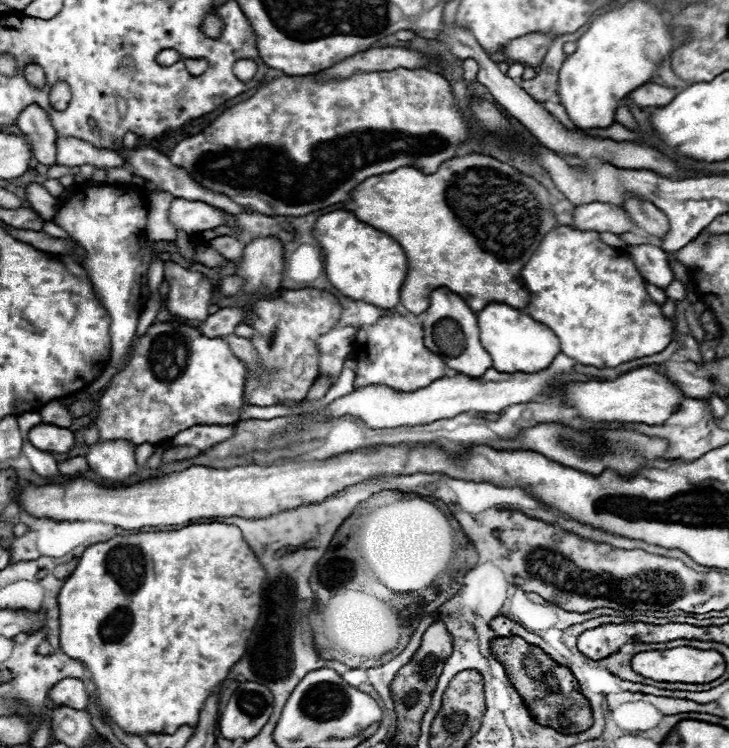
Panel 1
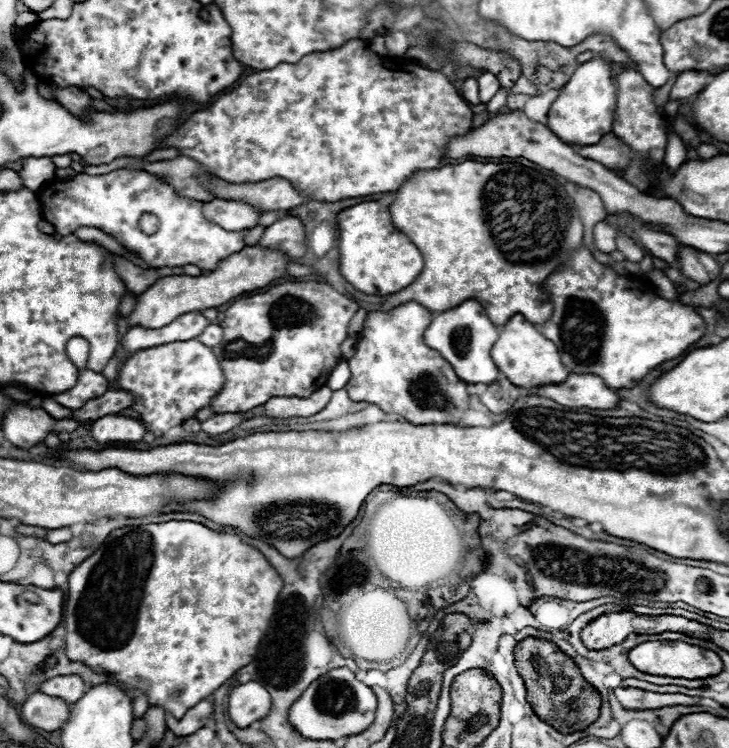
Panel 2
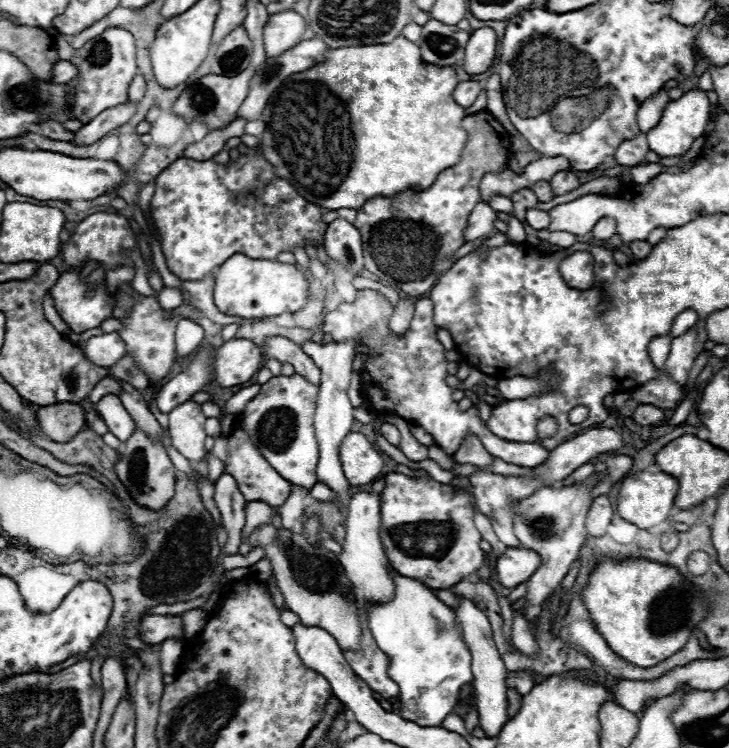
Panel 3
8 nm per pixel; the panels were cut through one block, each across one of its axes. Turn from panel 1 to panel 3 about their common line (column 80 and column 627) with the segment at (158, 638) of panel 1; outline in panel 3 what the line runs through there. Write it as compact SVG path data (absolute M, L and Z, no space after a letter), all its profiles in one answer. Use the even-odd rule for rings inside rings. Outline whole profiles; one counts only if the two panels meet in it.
M604 556L588 576L582 590L582 602L590 612L596 630L604 636L614 654L634 666L650 668L676 654L676 650L688 642L692 630L700 624L700 618L710 610L706 594L686 586L690 586L690 582L686 582L682 572L674 566L648 558L628 556L616 560ZM684 592L686 610L682 610Z

